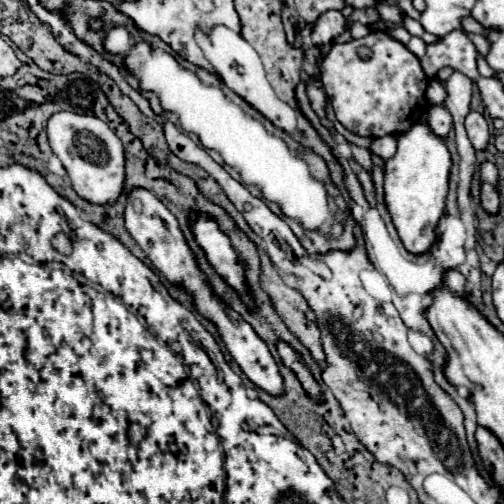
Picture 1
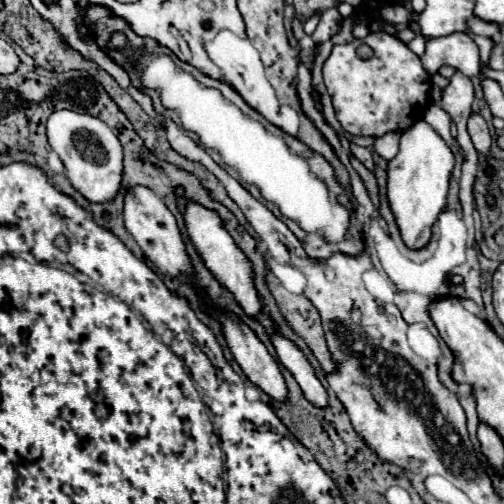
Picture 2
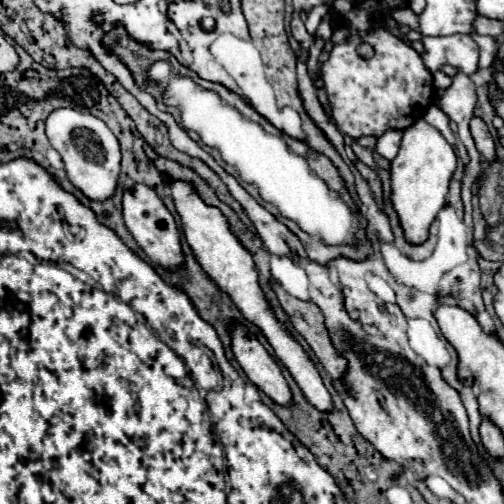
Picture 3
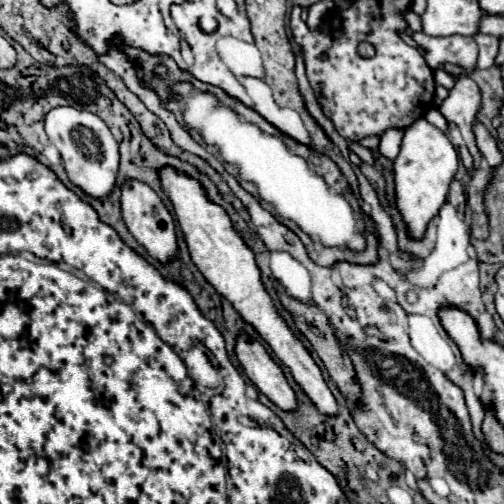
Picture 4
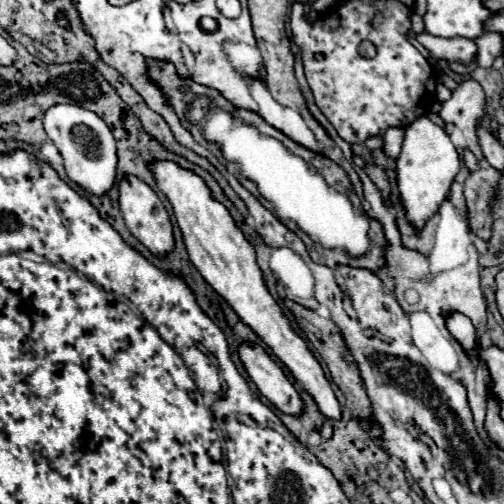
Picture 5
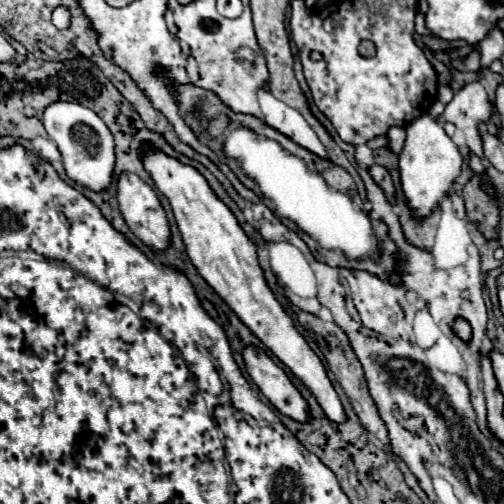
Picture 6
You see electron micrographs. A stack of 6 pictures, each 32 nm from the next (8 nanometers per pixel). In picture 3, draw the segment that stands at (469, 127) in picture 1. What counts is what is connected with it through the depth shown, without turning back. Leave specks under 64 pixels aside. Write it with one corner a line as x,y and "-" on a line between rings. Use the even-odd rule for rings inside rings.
474,116
474,118
470,120
470,132
472,132
472,138
474,138
474,144
476,144
478,152
480,152
488,162
496,160
494,140
492,140
492,136
490,136
490,132
488,132
488,128
486,128
486,124
484,124
482,118

